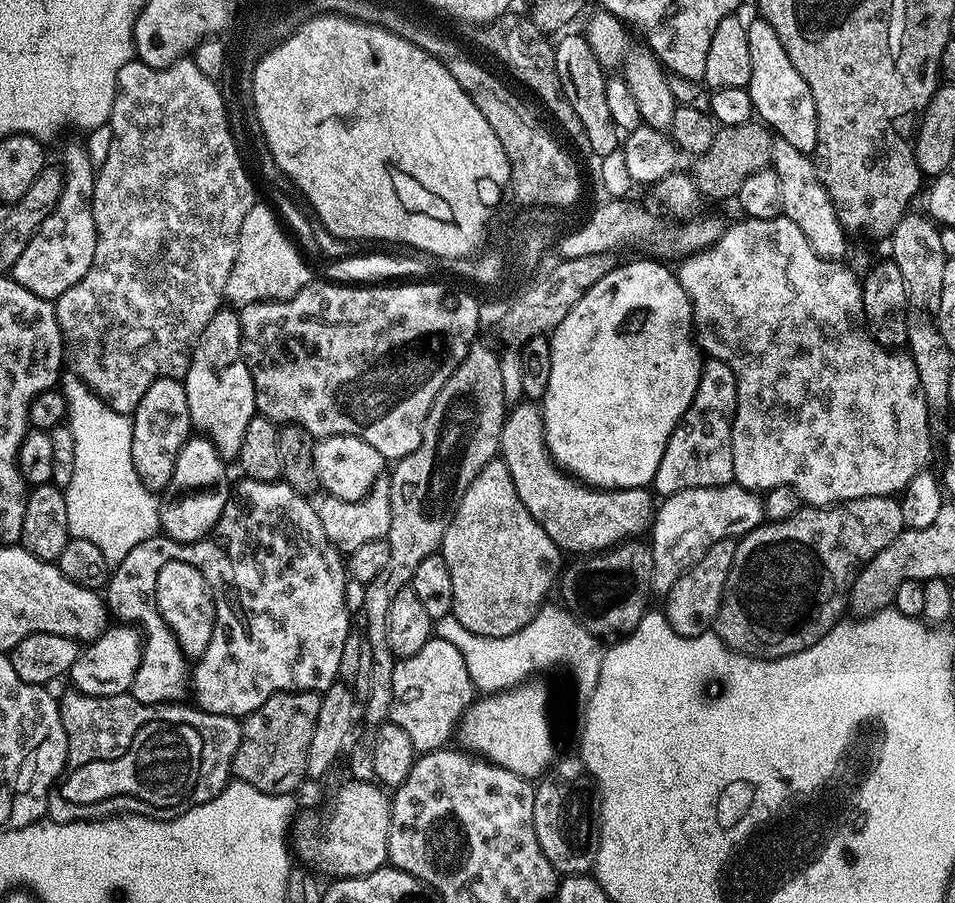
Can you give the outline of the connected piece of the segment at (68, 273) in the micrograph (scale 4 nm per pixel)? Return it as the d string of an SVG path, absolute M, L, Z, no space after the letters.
M68 144L58 161L62 169L62 187L54 210L42 222L42 226L30 238L26 250L18 258L10 273L23 288L38 294L44 300L55 301L74 282L78 282L90 270L96 249L96 227L92 213L94 182L98 171L92 165L92 156L80 144Z

